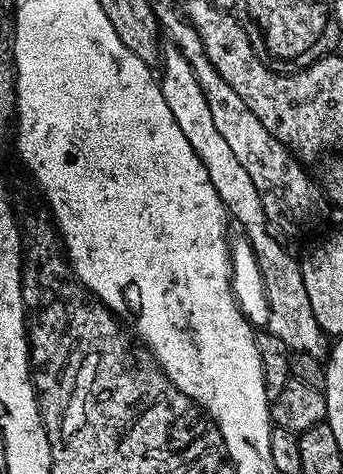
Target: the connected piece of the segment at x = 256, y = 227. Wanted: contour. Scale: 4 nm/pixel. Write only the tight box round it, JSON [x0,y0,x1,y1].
[159,45,327,356]

